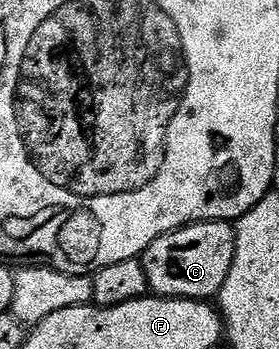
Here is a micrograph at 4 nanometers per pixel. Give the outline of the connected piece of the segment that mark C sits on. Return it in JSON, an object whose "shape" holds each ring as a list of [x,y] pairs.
{"shape":[[[194,222],[191,226],[183,226],[173,231],[172,234],[164,234],[145,249],[141,258],[143,268],[147,272],[150,291],[158,298],[216,299],[227,280],[227,272],[231,272],[231,264],[235,260],[236,239],[236,229],[227,222]]]}

